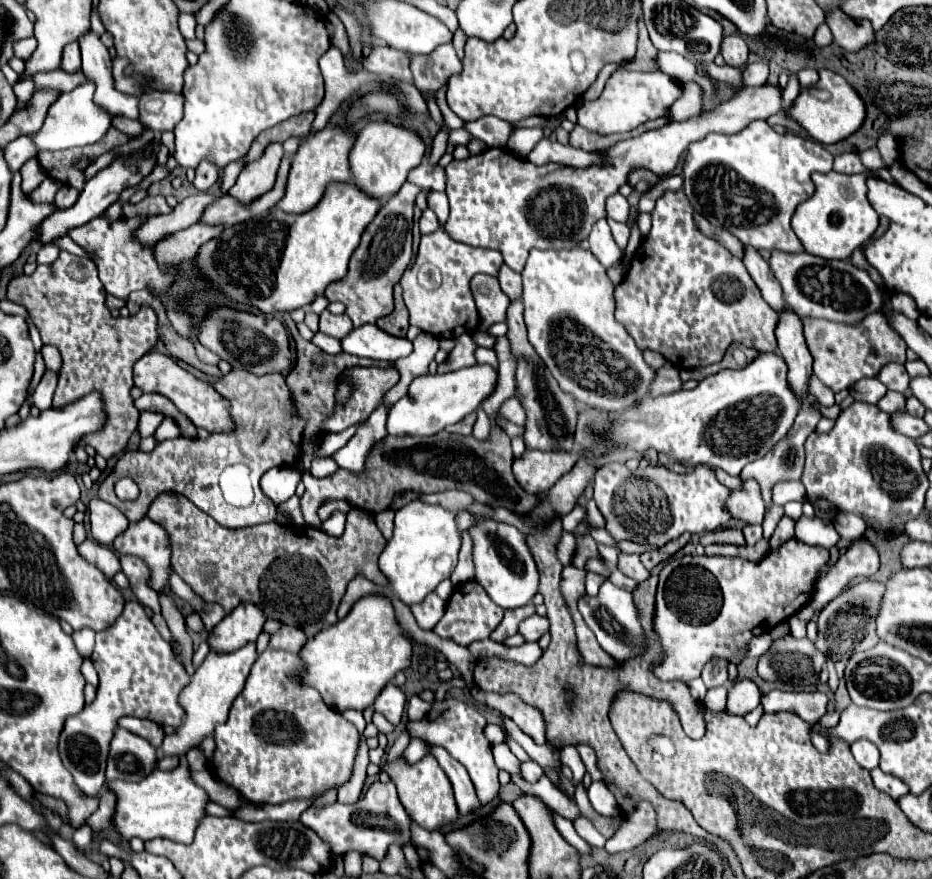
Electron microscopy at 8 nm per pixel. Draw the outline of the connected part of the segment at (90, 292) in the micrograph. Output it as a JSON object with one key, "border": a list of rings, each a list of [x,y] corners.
{"border":[[[61,250],[59,258],[55,262],[37,266],[35,274],[15,276],[7,286],[7,298],[15,304],[25,306],[27,312],[31,314],[39,334],[41,334],[43,344],[51,344],[61,352],[63,368],[59,372],[59,384],[55,390],[53,408],[69,406],[71,402],[77,402],[79,398],[87,396],[89,392],[99,392],[103,398],[103,412],[107,414],[107,422],[101,430],[83,436],[79,446],[89,444],[103,458],[111,458],[113,454],[121,452],[127,446],[127,440],[133,434],[133,430],[138,427],[140,412],[135,407],[131,394],[129,394],[129,390],[134,386],[133,362],[149,352],[153,348],[153,344],[157,342],[157,316],[155,316],[155,312],[149,306],[143,306],[137,312],[137,316],[113,318],[109,314],[109,310],[105,308],[105,290],[103,290],[99,276],[97,276],[97,264],[87,260],[87,258],[73,256],[65,250]]]}

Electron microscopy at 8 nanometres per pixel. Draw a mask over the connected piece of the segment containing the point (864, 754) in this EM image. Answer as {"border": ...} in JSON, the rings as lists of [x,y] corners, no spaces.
{"border":[[[861,738],[861,740],[855,740],[851,744],[851,752],[855,756],[855,760],[865,768],[865,770],[873,770],[877,764],[879,764],[879,750],[877,746],[867,740],[867,738]]]}

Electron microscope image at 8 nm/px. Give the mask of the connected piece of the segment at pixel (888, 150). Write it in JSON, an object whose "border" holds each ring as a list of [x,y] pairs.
{"border":[[[881,134],[879,142],[877,142],[877,150],[881,152],[881,158],[885,162],[885,166],[889,168],[895,160],[899,160],[899,144],[895,144],[895,140],[891,140],[891,136]]]}

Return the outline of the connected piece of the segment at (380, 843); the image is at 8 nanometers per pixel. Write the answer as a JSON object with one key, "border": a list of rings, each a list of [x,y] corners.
{"border":[[[373,782],[365,794],[365,798],[361,798],[357,804],[353,806],[345,806],[345,804],[331,804],[327,808],[307,808],[301,814],[301,822],[303,826],[307,826],[309,830],[313,830],[323,842],[327,842],[333,850],[333,854],[341,856],[347,850],[359,850],[365,856],[371,856],[375,860],[383,860],[389,852],[389,844],[399,844],[403,846],[413,846],[411,840],[411,816],[407,816],[407,812],[403,810],[399,798],[397,798],[397,790],[395,784],[383,784],[383,782]]]}

